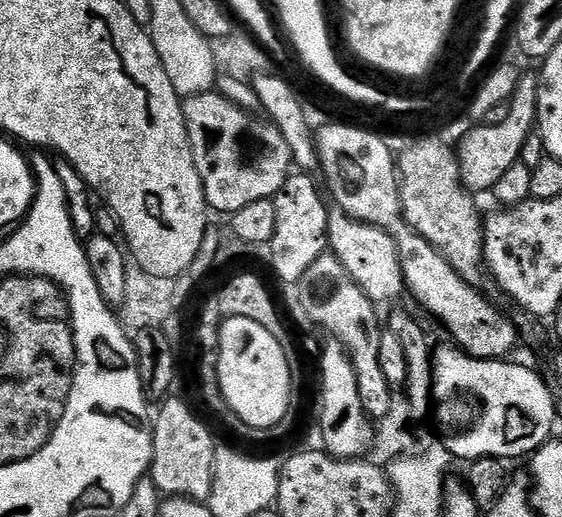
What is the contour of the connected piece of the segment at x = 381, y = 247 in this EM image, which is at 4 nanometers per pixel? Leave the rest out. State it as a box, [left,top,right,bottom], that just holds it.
[328,209,405,305]

